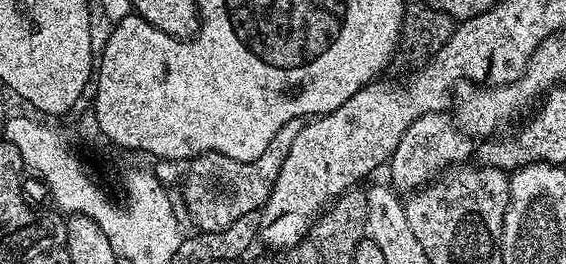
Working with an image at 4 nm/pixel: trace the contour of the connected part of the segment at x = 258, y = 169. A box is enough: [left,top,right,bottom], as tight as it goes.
[181,119,303,231]

